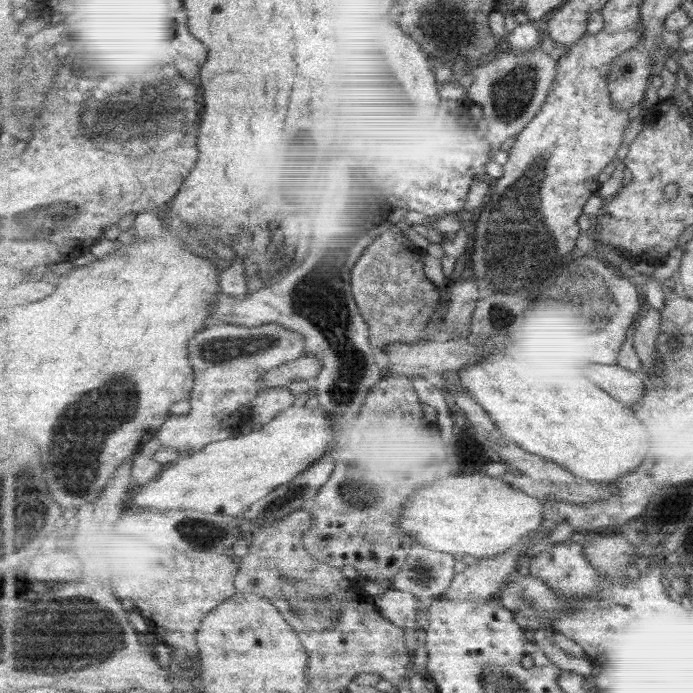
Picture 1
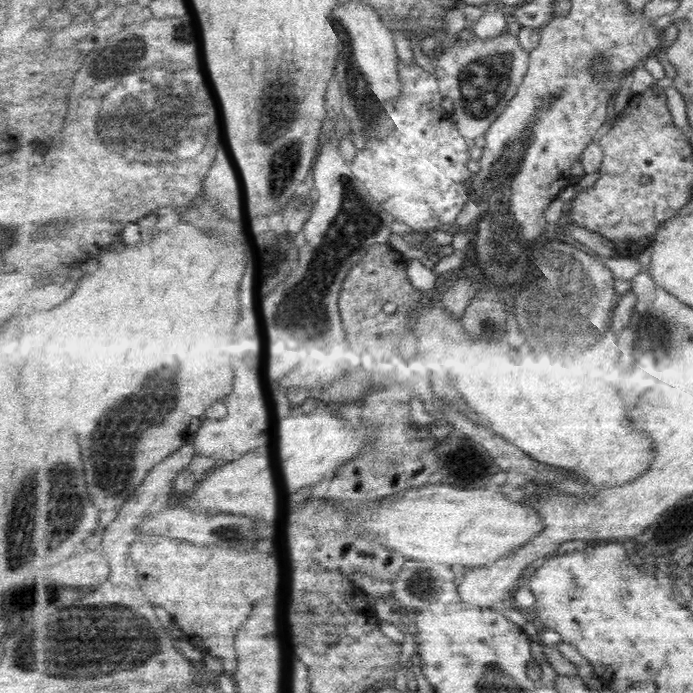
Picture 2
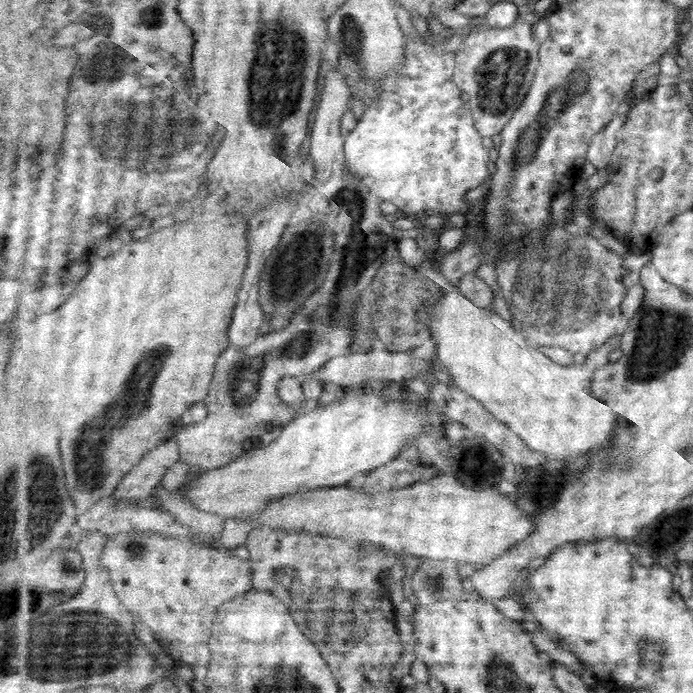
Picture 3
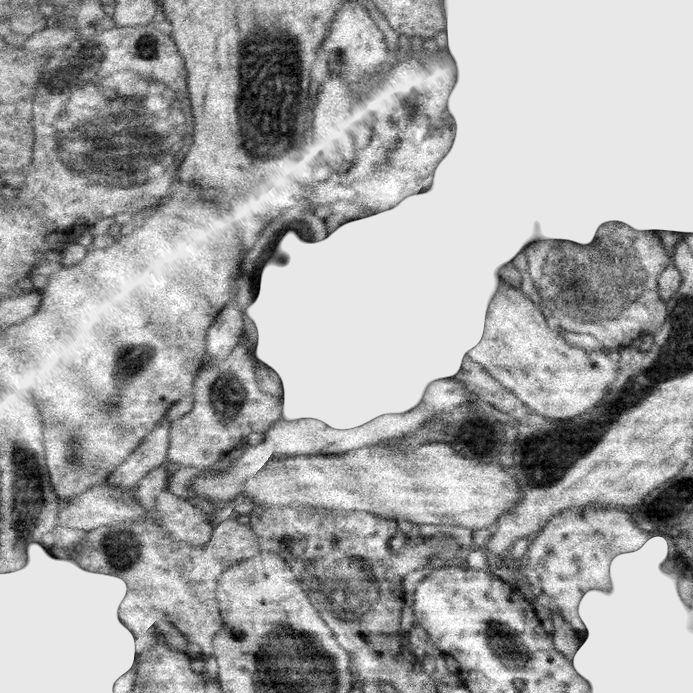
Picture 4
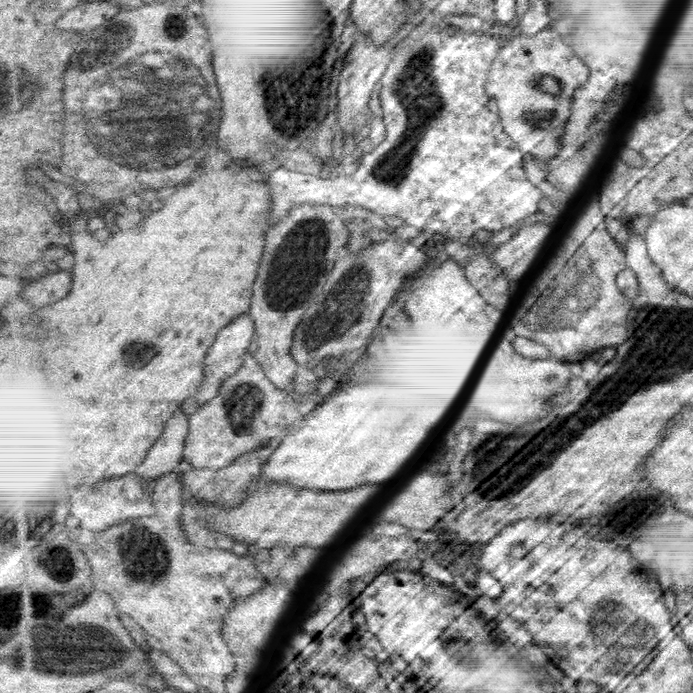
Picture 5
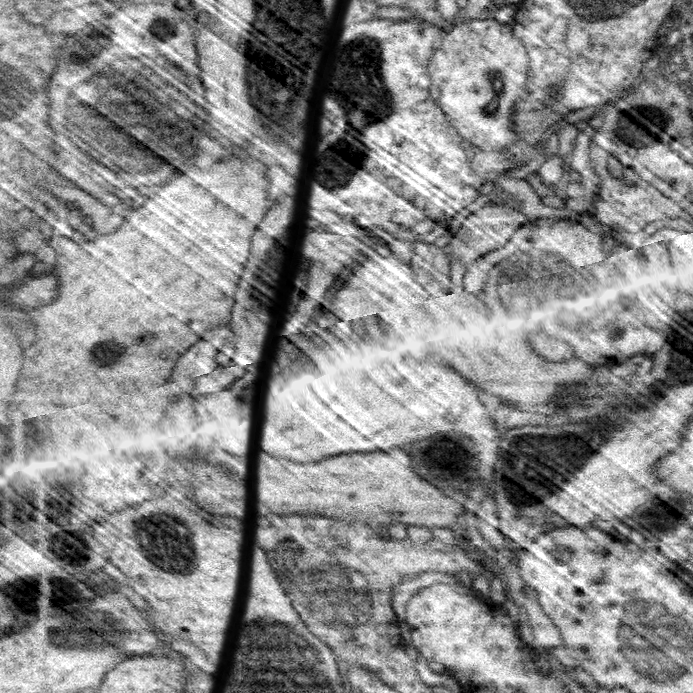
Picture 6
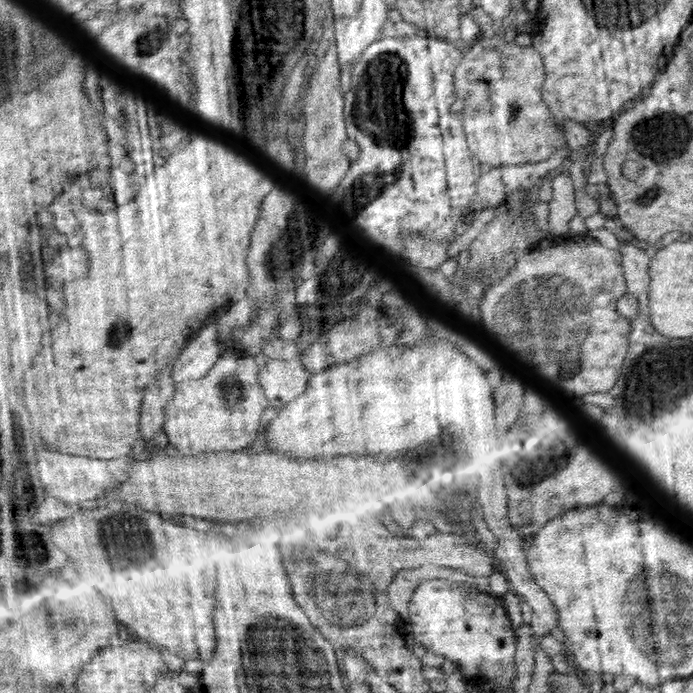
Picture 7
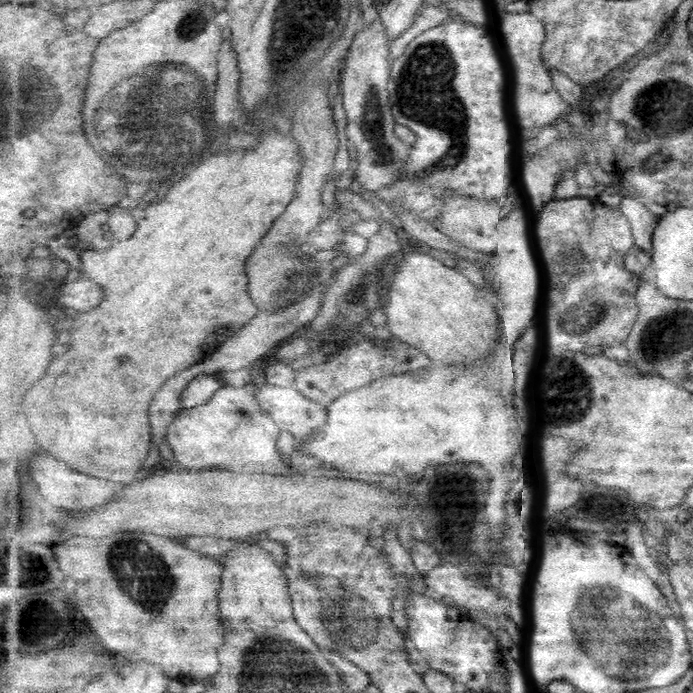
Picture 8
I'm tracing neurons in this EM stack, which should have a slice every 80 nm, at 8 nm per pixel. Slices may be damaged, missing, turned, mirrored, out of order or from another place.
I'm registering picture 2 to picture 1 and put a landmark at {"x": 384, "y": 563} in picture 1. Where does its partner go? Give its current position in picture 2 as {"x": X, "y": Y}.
{"x": 382, "y": 575}

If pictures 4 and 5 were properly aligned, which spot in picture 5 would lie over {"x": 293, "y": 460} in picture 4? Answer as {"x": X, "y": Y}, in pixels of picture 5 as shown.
{"x": 295, "y": 497}

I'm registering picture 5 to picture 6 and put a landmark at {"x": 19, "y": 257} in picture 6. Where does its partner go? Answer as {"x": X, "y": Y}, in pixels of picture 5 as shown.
{"x": 39, "y": 252}

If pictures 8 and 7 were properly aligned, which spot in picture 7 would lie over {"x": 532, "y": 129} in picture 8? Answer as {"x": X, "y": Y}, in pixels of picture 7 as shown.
{"x": 534, "y": 166}

